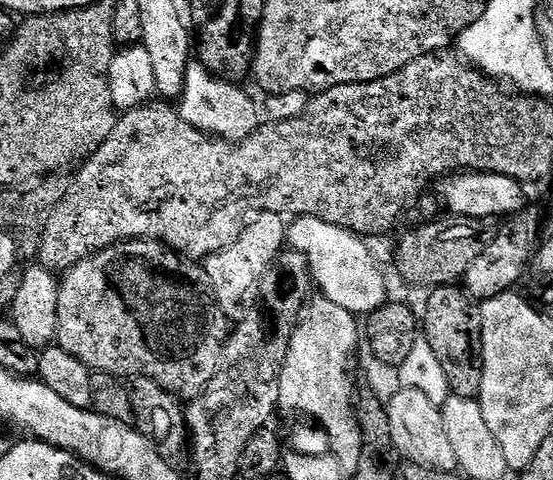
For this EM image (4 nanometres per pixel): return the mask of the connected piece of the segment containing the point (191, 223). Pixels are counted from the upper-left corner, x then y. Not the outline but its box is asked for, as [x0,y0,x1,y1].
[40,104,278,272]

